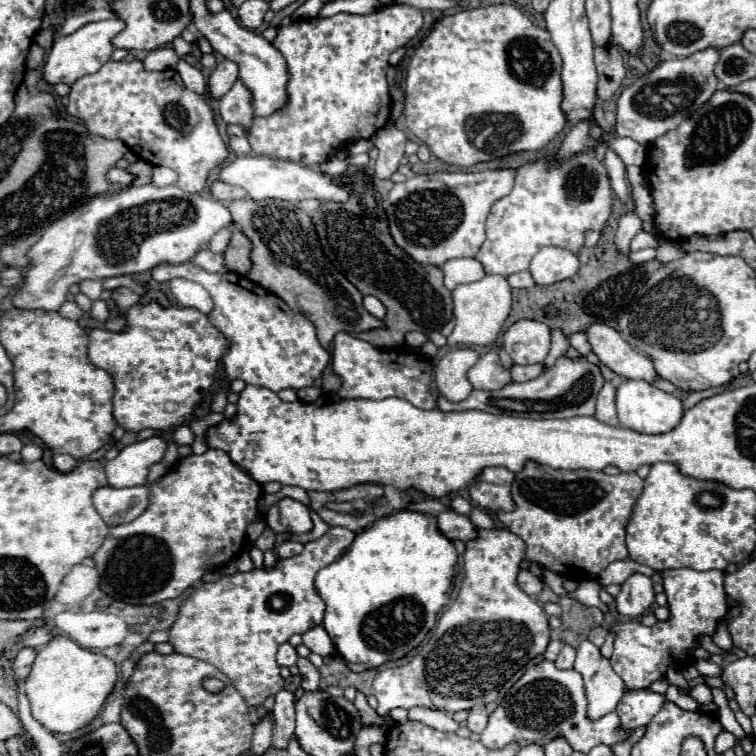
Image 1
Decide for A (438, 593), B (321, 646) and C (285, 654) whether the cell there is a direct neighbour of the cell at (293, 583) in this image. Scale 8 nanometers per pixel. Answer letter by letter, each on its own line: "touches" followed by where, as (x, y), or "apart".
A: touches (322, 568)
B: touches (311, 628)
C: touches (276, 653)

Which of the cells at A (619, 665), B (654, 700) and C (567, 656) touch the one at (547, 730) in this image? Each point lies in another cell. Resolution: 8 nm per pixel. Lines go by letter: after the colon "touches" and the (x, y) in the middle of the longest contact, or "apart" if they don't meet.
A: apart
B: touches (621, 722)
C: touches (560, 668)

